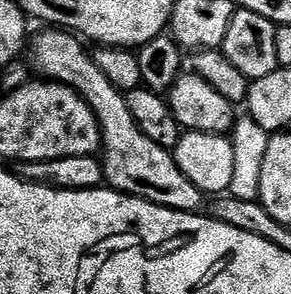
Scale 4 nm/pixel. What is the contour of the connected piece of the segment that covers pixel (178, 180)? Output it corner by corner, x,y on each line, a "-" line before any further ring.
64,29
41,30
45,31
28,40
28,62
36,74
37,71
41,74
38,76
42,80
61,83
79,93
79,97
87,101
87,105
96,113
101,126
105,183
112,190
134,195
137,199
146,199
160,207
200,212
203,192
191,185
191,181
187,181
166,148
155,145
155,141
151,141
151,137
147,137
141,132
139,125
135,125
135,117
131,117
131,109
127,109
124,94
115,89
111,81
107,81
103,69
99,69
94,61
90,48
74,32

